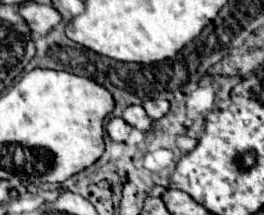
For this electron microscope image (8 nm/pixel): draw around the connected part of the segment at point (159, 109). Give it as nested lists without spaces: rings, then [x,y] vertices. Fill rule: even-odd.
[[[152,99],[152,101],[146,101],[142,107],[144,107],[144,111],[150,115],[150,119],[154,119],[154,121],[162,119],[162,117],[170,111],[170,103],[164,101],[164,99]]]

